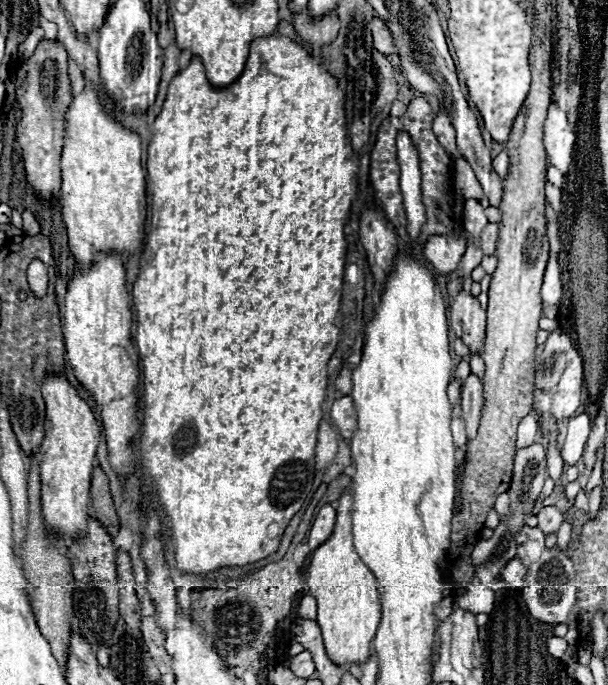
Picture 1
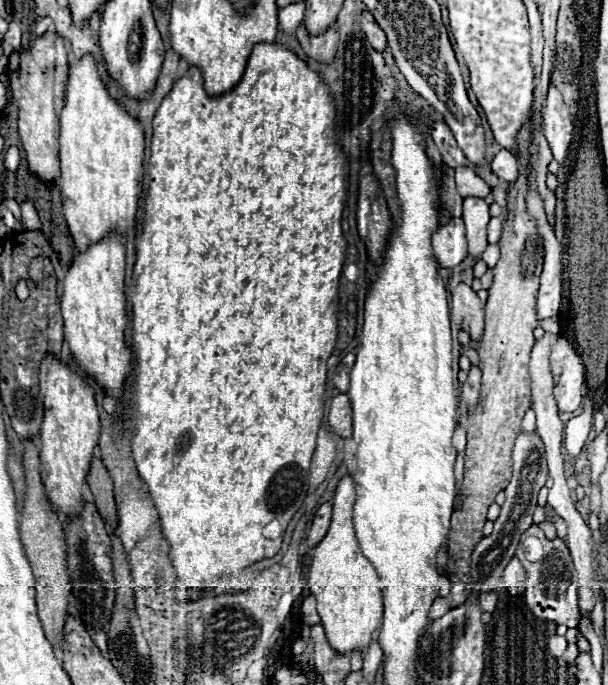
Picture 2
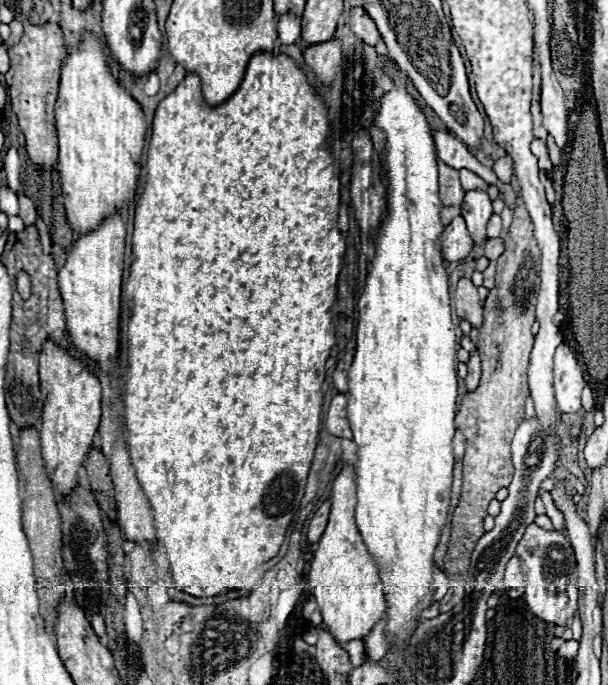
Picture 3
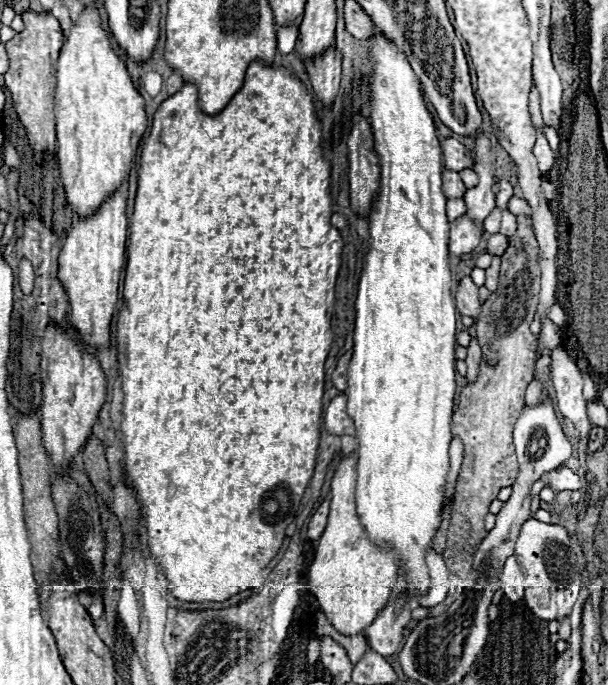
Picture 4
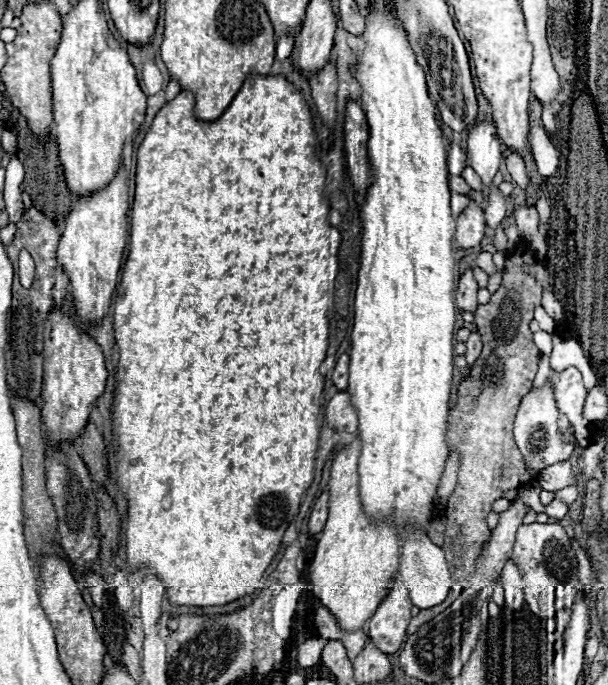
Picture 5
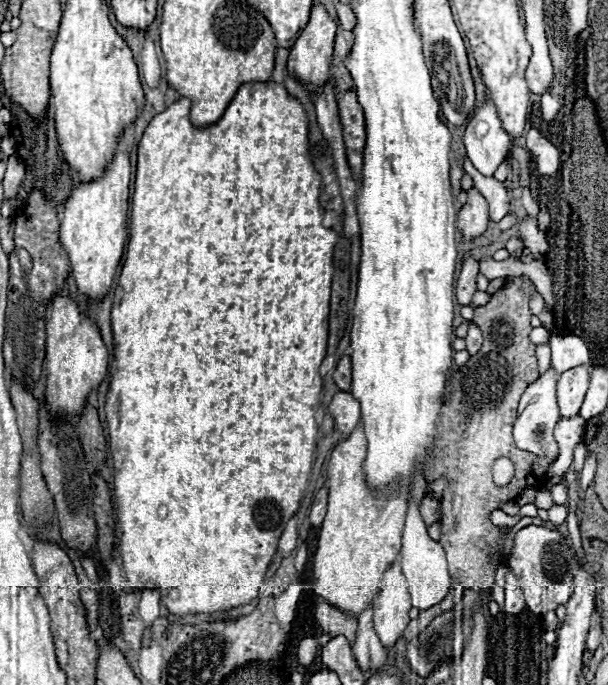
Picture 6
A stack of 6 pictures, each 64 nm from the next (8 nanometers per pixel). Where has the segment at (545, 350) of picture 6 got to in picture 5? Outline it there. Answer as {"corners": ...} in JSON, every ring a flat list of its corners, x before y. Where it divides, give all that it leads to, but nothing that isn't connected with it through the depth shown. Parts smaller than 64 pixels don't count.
{"corners":[[542,354,540,356,540,364,538,364,538,374,536,374,532,386,542,386,542,382,546,382,546,378,550,378,550,374,552,374,550,356,548,354]]}

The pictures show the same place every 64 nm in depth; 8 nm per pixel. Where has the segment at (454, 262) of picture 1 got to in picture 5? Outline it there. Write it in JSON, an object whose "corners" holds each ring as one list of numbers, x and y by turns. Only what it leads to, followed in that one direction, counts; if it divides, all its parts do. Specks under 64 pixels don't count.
{"corners":[[470,200,470,204,462,210,462,214,456,218,456,248,472,248,480,244,486,230,484,210,478,202]]}

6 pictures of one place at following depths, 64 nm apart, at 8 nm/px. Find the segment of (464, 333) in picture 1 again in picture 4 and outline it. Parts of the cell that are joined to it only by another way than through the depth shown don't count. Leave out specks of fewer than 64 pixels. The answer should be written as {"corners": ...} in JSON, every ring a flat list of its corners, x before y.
{"corners":[[470,276,462,278,456,288,456,308,462,316,472,316,474,320,480,314,480,302,478,302,478,286,472,282]]}

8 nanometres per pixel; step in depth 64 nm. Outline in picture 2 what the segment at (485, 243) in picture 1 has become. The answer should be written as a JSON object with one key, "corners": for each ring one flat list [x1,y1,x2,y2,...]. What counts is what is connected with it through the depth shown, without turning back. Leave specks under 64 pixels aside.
{"corners":[[490,218,488,224,488,242,498,242,502,234,502,220,500,218]]}

